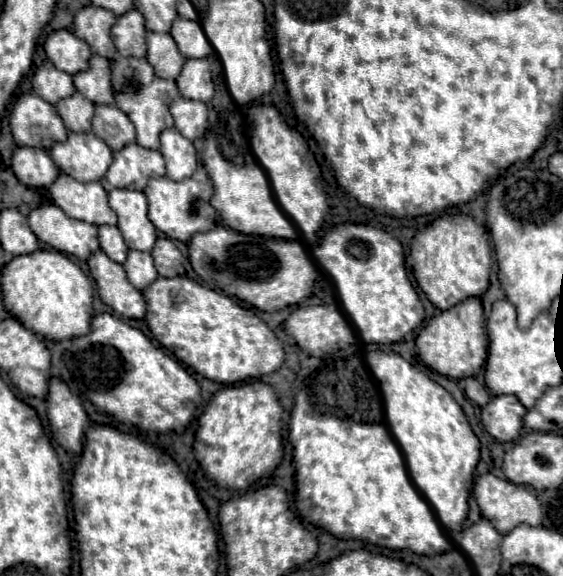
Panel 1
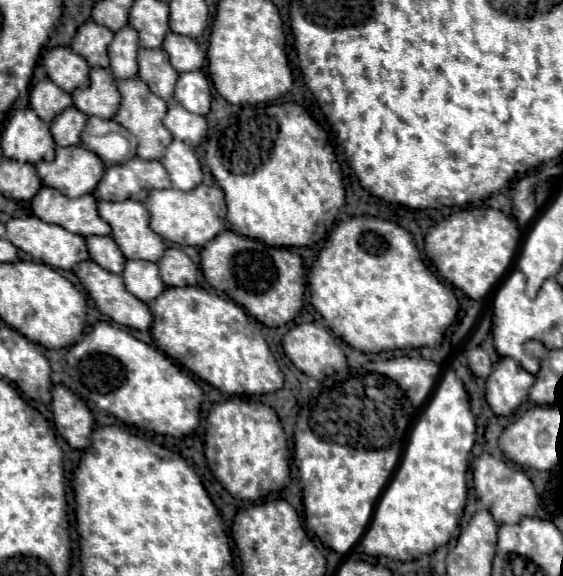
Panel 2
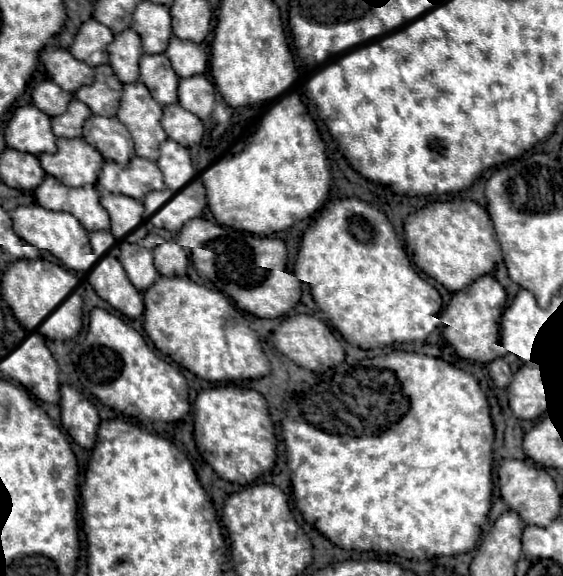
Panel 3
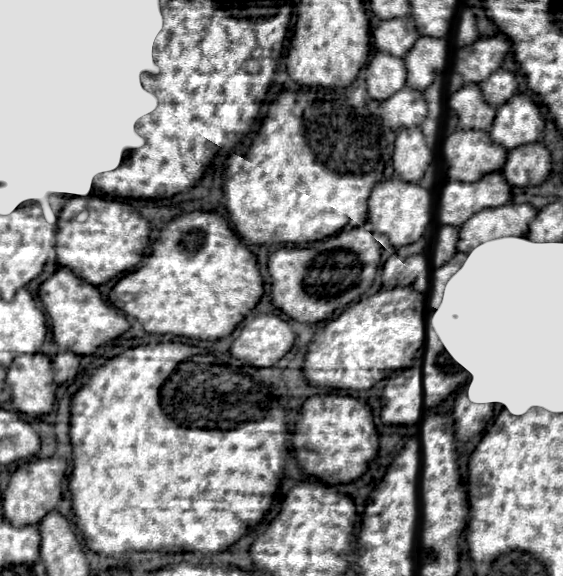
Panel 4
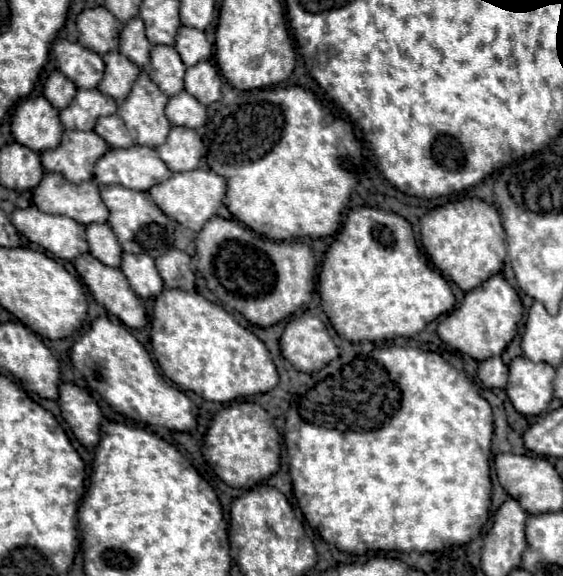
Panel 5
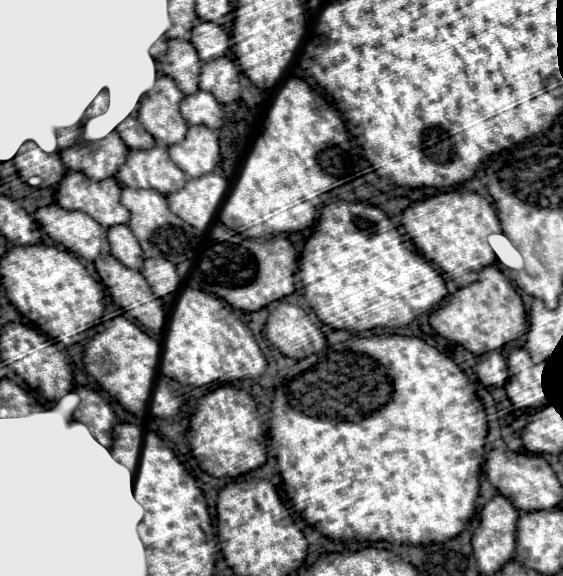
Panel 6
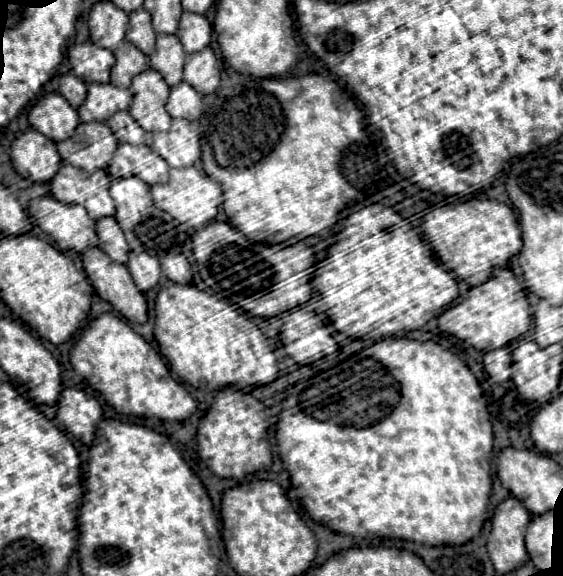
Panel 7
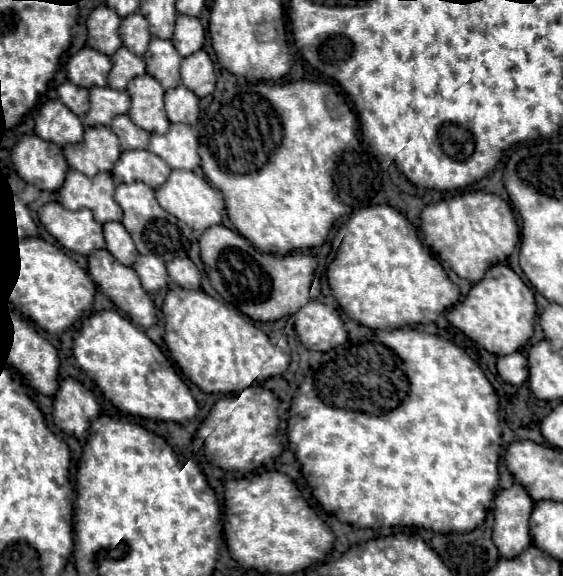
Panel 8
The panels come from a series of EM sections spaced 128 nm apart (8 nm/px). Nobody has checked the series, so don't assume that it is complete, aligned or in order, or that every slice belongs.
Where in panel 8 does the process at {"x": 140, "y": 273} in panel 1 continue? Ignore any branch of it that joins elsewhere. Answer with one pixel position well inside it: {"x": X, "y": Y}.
{"x": 153, "y": 271}

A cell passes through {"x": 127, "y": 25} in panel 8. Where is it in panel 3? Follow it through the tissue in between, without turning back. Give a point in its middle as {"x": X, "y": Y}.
{"x": 124, "y": 55}

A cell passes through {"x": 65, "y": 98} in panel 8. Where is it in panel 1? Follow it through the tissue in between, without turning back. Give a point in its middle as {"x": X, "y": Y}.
{"x": 51, "y": 84}

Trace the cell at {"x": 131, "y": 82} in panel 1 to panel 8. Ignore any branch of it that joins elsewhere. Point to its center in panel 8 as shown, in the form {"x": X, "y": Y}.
{"x": 148, "y": 105}

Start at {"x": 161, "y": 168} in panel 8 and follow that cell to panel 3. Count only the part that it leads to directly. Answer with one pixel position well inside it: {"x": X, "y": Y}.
{"x": 144, "y": 175}

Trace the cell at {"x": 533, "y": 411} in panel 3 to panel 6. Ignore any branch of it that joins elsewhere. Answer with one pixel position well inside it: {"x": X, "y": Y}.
{"x": 530, "y": 383}

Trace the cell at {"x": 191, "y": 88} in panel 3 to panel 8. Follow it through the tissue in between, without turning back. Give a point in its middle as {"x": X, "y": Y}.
{"x": 198, "y": 72}

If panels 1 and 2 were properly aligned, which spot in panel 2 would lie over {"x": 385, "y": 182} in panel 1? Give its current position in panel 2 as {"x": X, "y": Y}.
{"x": 399, "y": 176}

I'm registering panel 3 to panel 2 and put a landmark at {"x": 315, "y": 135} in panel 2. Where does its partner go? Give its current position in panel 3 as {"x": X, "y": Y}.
{"x": 292, "y": 113}

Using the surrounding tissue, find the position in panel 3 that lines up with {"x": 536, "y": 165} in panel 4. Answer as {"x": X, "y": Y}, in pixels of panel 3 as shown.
{"x": 13, "y": 165}

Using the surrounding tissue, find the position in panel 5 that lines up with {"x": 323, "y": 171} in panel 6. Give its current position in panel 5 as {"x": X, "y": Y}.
{"x": 343, "y": 174}

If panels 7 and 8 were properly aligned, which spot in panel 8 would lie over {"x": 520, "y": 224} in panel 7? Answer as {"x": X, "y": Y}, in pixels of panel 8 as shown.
{"x": 513, "y": 218}

